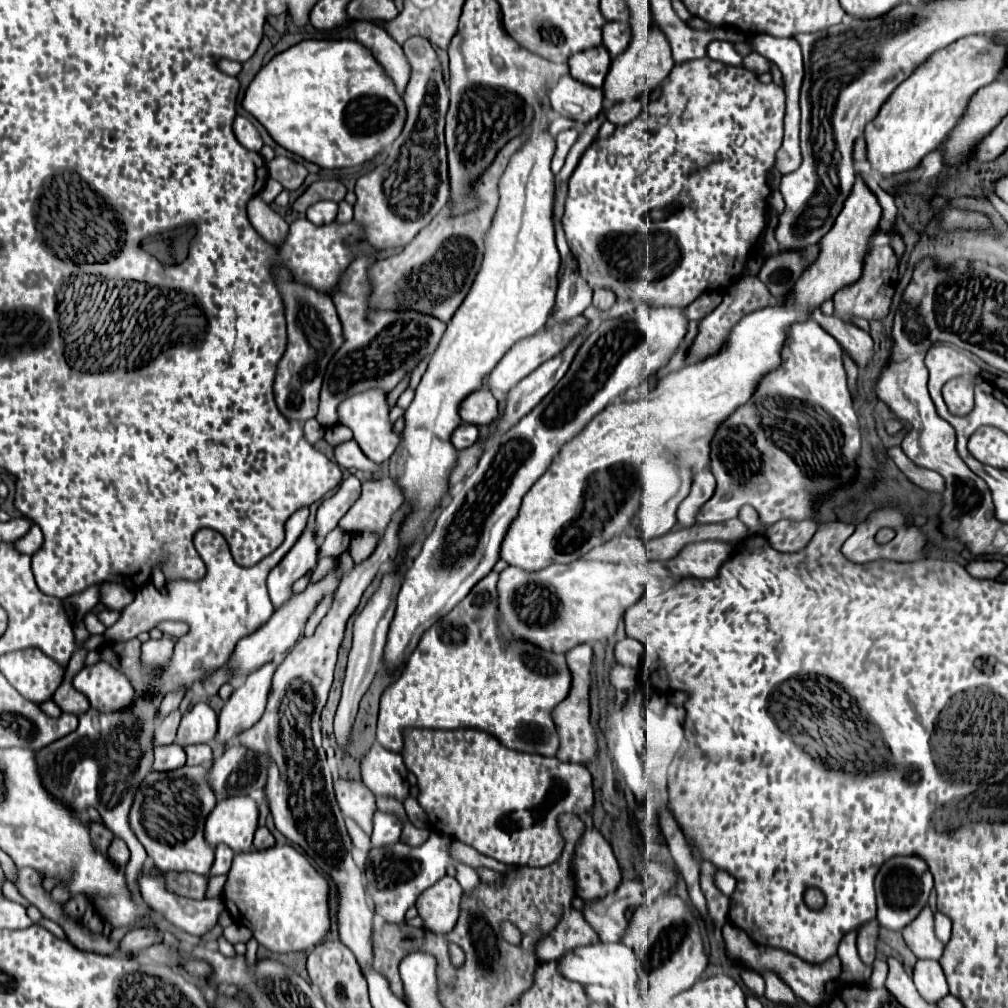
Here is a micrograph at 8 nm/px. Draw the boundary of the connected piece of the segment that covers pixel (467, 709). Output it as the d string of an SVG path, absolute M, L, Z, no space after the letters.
M480 584L442 620L430 626L418 644L422 654L412 654L404 674L384 690L380 700L380 716L378 716L378 742L392 752L400 752L404 748L404 730L406 728L442 728L442 730L458 730L458 728L478 728L492 736L496 736L504 746L518 752L536 752L542 756L556 756L560 740L558 728L552 718L552 710L570 694L572 674L566 666L566 658L562 654L562 670L554 676L534 674L526 664L514 654L514 648L502 640L498 620L486 608L476 604L476 598L484 598L494 594L494 588L482 588Z

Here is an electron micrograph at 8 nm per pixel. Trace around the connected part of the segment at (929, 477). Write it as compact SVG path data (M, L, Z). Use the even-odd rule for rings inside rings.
M901 446L888 448L888 455L894 460L894 464L902 470L902 474L904 474L908 480L912 480L916 486L920 486L920 488L924 488L924 490L930 490L930 492L940 492L940 490L944 488L944 480L940 478L940 474L930 472L930 470L926 470L926 468L920 468L920 466L916 466L916 464L912 464L910 458L902 452Z

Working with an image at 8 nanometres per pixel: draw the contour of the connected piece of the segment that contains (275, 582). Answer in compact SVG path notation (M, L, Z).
M310 528L304 530L302 538L294 544L294 548L282 558L282 562L268 576L268 592L274 608L278 610L294 596L294 582L312 572L318 562L318 544Z

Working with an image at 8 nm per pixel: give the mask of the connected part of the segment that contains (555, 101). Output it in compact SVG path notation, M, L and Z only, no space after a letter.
M562 76L550 90L550 106L552 106L552 110L560 112L562 116L570 116L568 104L580 108L580 112L574 116L574 120L588 124L594 118L598 118L598 114L602 112L604 94L598 88L590 88L578 80L574 80L572 76Z

